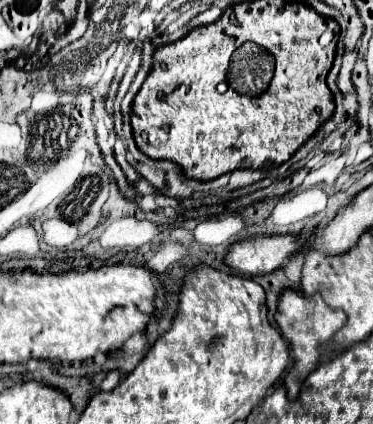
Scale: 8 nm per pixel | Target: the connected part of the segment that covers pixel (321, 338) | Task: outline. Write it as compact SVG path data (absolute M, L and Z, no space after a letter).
M285 290L283 296L279 298L275 320L281 328L283 338L291 344L293 352L293 368L287 372L283 384L287 388L287 398L295 400L297 392L301 388L301 382L317 368L319 354L321 354L321 344L325 344L343 324L345 324L345 312L343 310L331 310L321 296L311 296L305 298L301 292L295 290Z

